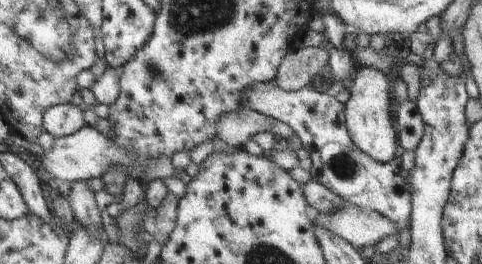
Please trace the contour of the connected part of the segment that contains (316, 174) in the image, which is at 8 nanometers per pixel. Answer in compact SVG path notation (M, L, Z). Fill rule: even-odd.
M263 82L245 92L245 107L290 125L310 153L312 179L324 184L339 199L384 216L396 232L409 226L409 189L406 180L399 175L400 168L392 162L377 163L354 147L345 129L344 107L332 92L316 92L310 87L287 91Z

